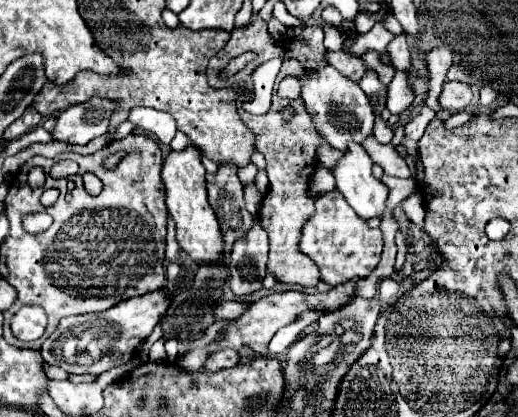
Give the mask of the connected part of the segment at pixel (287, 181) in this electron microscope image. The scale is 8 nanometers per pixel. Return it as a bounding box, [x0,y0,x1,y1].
[237,94,321,288]

